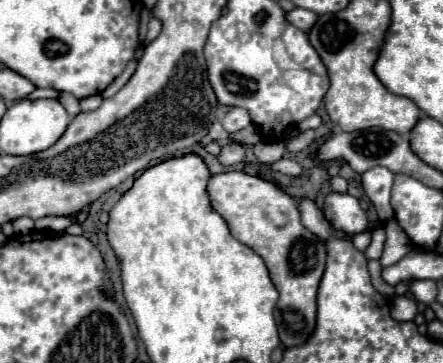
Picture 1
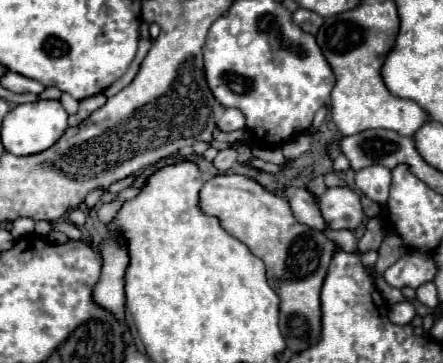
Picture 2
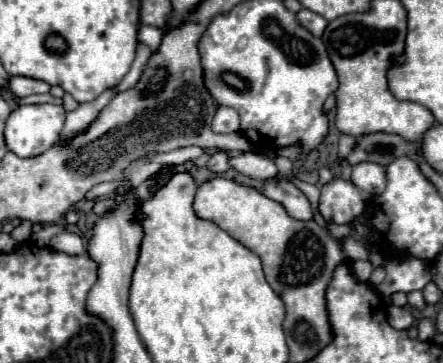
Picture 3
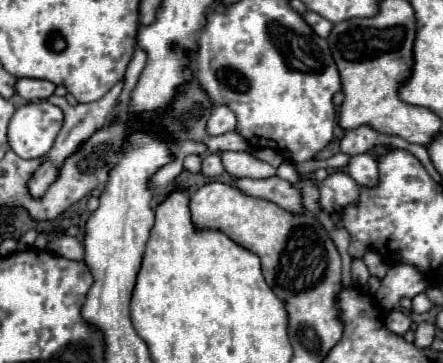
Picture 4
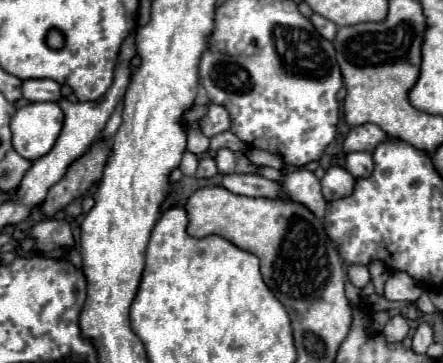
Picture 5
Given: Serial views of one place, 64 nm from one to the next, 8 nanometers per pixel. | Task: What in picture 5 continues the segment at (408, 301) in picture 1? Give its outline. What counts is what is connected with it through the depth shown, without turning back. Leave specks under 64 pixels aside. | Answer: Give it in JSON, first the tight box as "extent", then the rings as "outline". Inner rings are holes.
{"extent":[382,316,410,342],"outline":[[[404,316],[390,318],[382,330],[382,334],[388,342],[402,342],[408,336],[408,332],[410,332],[410,328],[408,328],[408,320]]]}

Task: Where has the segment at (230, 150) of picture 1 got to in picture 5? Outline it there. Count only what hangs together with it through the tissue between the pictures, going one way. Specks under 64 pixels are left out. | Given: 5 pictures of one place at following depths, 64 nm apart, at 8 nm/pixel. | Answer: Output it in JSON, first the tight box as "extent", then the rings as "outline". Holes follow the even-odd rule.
{"extent":[196,158,218,178],"outline":[[[202,158],[196,170],[196,178],[212,178],[214,174],[218,174],[214,158]]]}

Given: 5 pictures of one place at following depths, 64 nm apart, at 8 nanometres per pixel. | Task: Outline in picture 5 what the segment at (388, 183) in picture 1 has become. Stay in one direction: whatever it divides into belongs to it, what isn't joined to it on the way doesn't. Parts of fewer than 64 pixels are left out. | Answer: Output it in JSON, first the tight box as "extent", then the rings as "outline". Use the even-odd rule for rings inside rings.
{"extent":[346,152,374,178],"outline":[[[348,152],[346,154],[346,170],[354,176],[354,178],[364,178],[370,176],[374,162],[372,162],[372,154],[370,152]]]}

